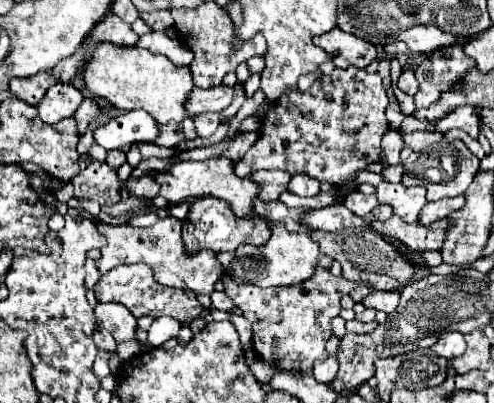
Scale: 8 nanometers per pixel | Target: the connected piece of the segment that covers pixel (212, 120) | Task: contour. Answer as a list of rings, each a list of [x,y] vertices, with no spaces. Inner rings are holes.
[[[203,112],[203,114],[195,116],[193,122],[195,122],[195,128],[197,128],[197,136],[199,138],[209,138],[217,130],[217,126],[221,124],[217,112]]]

